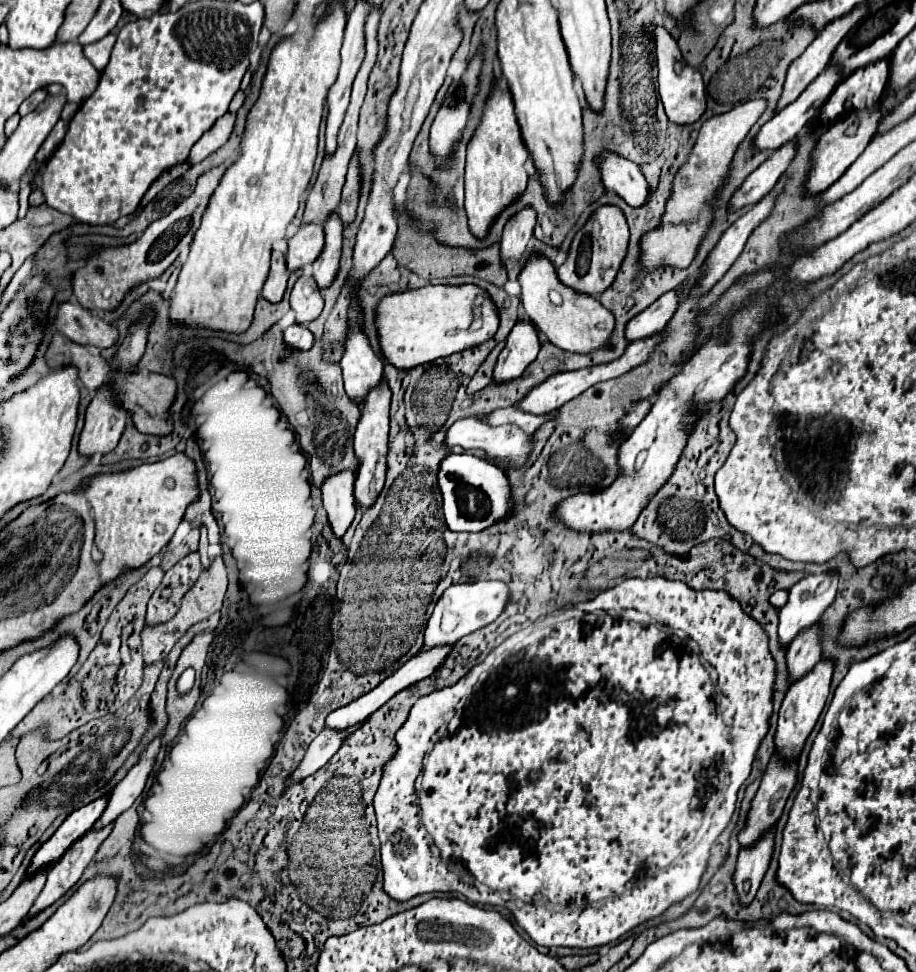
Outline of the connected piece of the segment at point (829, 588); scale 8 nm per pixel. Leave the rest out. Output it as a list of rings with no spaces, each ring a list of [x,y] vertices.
[[[835,573],[805,575],[789,589],[789,601],[779,611],[779,641],[789,645],[793,635],[809,623],[817,623],[837,597],[839,577]]]

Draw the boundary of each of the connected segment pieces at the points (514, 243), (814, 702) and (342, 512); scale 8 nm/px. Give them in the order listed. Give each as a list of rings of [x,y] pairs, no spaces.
[[[525,205],[519,213],[515,213],[503,229],[501,237],[501,259],[507,263],[509,257],[521,259],[529,239],[533,237],[533,229],[537,223],[537,213],[531,205]]]
[[[821,659],[807,675],[803,675],[801,679],[797,679],[789,687],[789,691],[783,699],[783,705],[779,709],[779,721],[777,721],[777,733],[775,733],[775,747],[783,757],[793,759],[801,753],[801,747],[803,747],[805,739],[813,731],[813,727],[815,727],[823,707],[825,707],[833,671],[835,671],[835,661],[833,659]]]
[[[357,465],[341,473],[329,475],[321,483],[323,507],[329,515],[331,527],[337,537],[343,537],[345,529],[351,525],[355,517],[355,497],[353,497],[355,477],[357,477]]]

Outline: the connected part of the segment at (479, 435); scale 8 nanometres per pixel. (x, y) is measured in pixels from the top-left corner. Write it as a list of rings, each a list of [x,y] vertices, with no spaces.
[[[459,419],[447,431],[443,443],[447,447],[461,445],[465,449],[483,449],[491,457],[491,463],[497,459],[513,459],[523,465],[531,447],[531,435],[523,433],[515,425],[491,427],[477,419]]]

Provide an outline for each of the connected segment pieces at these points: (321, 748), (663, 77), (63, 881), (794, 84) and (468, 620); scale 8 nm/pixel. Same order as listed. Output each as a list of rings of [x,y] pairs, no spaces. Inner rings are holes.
[[[355,725],[355,727],[349,727],[349,729],[345,729],[345,731],[341,731],[341,733],[335,733],[335,731],[321,731],[315,739],[313,739],[313,743],[309,745],[309,749],[307,749],[307,755],[303,757],[303,761],[299,763],[299,767],[289,775],[289,783],[295,783],[295,781],[301,781],[301,779],[305,779],[305,777],[309,777],[311,773],[315,773],[317,769],[321,769],[333,755],[335,755],[335,751],[339,749],[339,745],[343,743],[343,739],[345,739],[345,735],[349,735],[349,731],[355,731],[359,725]]]
[[[663,25],[653,27],[653,39],[655,39],[655,59],[657,59],[657,81],[659,81],[659,97],[665,105],[667,117],[673,123],[687,125],[697,121],[705,111],[705,85],[701,79],[701,73],[689,65],[685,65],[679,47],[675,39],[669,35],[669,31]]]
[[[107,823],[105,827],[91,827],[83,837],[79,837],[65,851],[65,855],[49,869],[47,883],[45,883],[41,895],[37,897],[37,901],[33,903],[27,917],[31,917],[37,911],[41,911],[41,909],[49,907],[51,903],[55,903],[67,889],[71,889],[79,881],[85,867],[91,863],[91,859],[95,857],[99,845],[111,833],[111,829],[113,829],[113,823]]]
[[[857,7],[857,11],[851,11],[849,17],[843,15],[841,19],[829,23],[825,31],[817,33],[815,41],[805,49],[805,53],[789,65],[783,91],[777,103],[777,111],[793,103],[805,91],[805,87],[827,67],[833,47],[837,47],[837,43],[845,37],[845,31],[849,31],[849,27],[853,27],[853,23],[861,19],[861,11],[865,11],[865,7]]]
[[[475,581],[475,583],[451,585],[439,597],[433,615],[429,617],[429,623],[425,629],[425,643],[419,651],[423,653],[423,651],[429,651],[433,647],[453,645],[461,637],[473,633],[475,629],[489,625],[493,619],[497,619],[497,615],[501,615],[503,607],[507,603],[507,597],[509,597],[509,589],[501,581]]]

